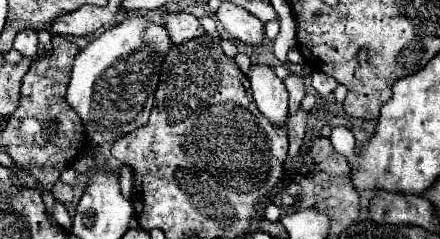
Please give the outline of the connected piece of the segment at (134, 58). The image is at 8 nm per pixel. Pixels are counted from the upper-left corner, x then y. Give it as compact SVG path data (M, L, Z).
M125 16L121 24L99 34L77 54L65 98L79 114L91 142L117 140L147 124L161 62L169 48L171 40L161 24L147 24L143 16Z

